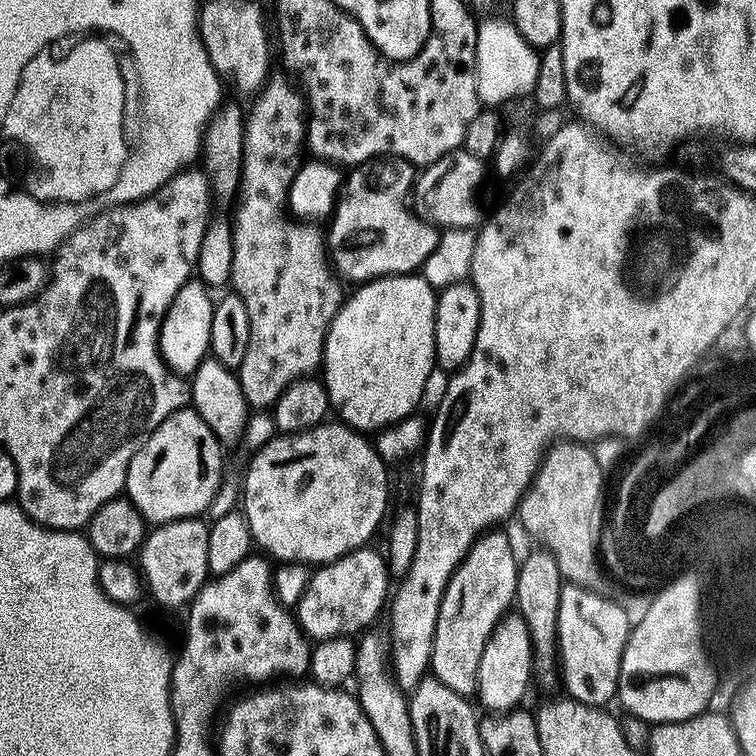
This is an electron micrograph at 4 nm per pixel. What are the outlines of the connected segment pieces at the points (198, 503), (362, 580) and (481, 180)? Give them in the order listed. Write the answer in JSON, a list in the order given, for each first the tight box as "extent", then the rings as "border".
[{"extent":[124,406,224,525],"border":[[[191,406],[171,412],[130,458],[124,492],[149,525],[199,517],[212,504],[224,472],[219,438]]]},{"extent":[294,546,390,641],"border":[[[372,546],[347,552],[331,564],[317,567],[312,573],[310,586],[306,586],[306,594],[302,594],[300,603],[294,609],[294,615],[304,629],[304,635],[318,641],[356,634],[367,629],[367,624],[383,608],[385,611],[386,601],[390,596],[388,580],[390,581],[390,573],[385,557],[381,553],[379,556]]]},{"extent":[410,150,490,230],"border":[[[457,150],[427,165],[417,175],[410,193],[410,204],[416,215],[441,230],[475,229],[486,216],[484,204],[480,199],[484,196],[484,183],[488,180],[488,172],[490,176],[490,168],[484,164],[487,163],[481,157]]]}]

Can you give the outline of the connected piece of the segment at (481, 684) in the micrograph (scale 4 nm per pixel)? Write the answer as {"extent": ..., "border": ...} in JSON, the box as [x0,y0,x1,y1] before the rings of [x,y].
{"extent":[478,614,534,714],"border":[[[519,614],[505,615],[499,620],[491,638],[482,650],[482,662],[478,670],[478,700],[485,704],[487,711],[499,714],[517,707],[516,704],[528,692],[528,683],[534,680],[534,657],[528,623]]]}

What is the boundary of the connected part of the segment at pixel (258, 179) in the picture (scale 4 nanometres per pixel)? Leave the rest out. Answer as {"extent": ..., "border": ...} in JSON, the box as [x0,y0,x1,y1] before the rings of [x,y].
{"extent":[230,75,346,410],"border":[[[287,75],[276,76],[265,83],[264,87],[259,92],[255,93],[254,99],[251,101],[252,112],[246,116],[246,131],[244,133],[244,177],[240,179],[240,191],[238,193],[238,205],[236,216],[234,215],[234,223],[232,225],[232,237],[234,238],[234,262],[232,263],[232,279],[230,288],[235,295],[242,298],[242,302],[246,306],[246,314],[250,316],[250,346],[246,350],[246,358],[242,358],[238,369],[238,377],[242,388],[242,394],[245,396],[245,402],[253,409],[268,410],[275,405],[276,400],[284,393],[295,380],[302,380],[313,375],[312,372],[321,367],[324,359],[324,338],[328,333],[330,322],[338,314],[338,310],[343,306],[346,299],[345,285],[342,283],[341,277],[334,274],[334,269],[330,263],[330,253],[326,247],[326,236],[323,231],[320,232],[315,223],[301,222],[295,218],[289,218],[286,215],[286,205],[288,203],[288,191],[294,182],[294,178],[298,174],[302,165],[300,155],[305,155],[306,152],[306,101],[302,95],[301,89]]]}

